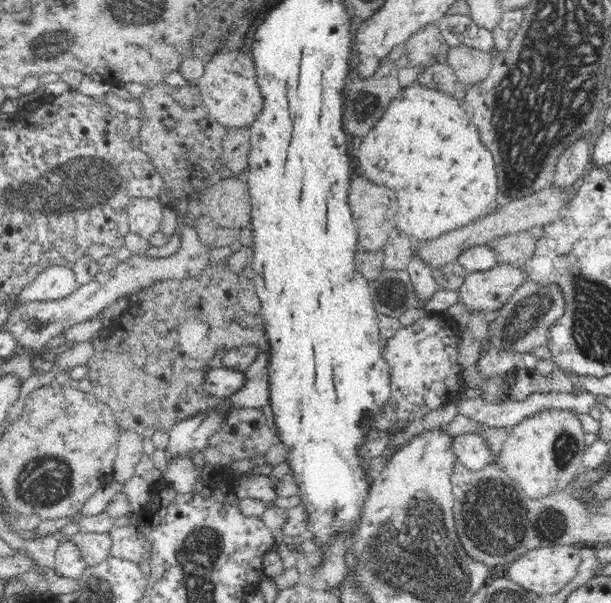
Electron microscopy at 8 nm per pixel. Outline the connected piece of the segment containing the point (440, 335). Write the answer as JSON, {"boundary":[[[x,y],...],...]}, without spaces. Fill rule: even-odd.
{"boundary":[[[440,314],[424,317],[406,328],[401,327],[394,334],[394,338],[390,338],[383,346],[383,357],[390,365],[392,396],[384,412],[371,418],[371,426],[383,431],[398,431],[424,414],[444,405],[444,402],[450,403],[463,390],[461,375],[464,367],[458,363],[458,343],[459,332],[454,331],[454,320],[441,317]]]}

